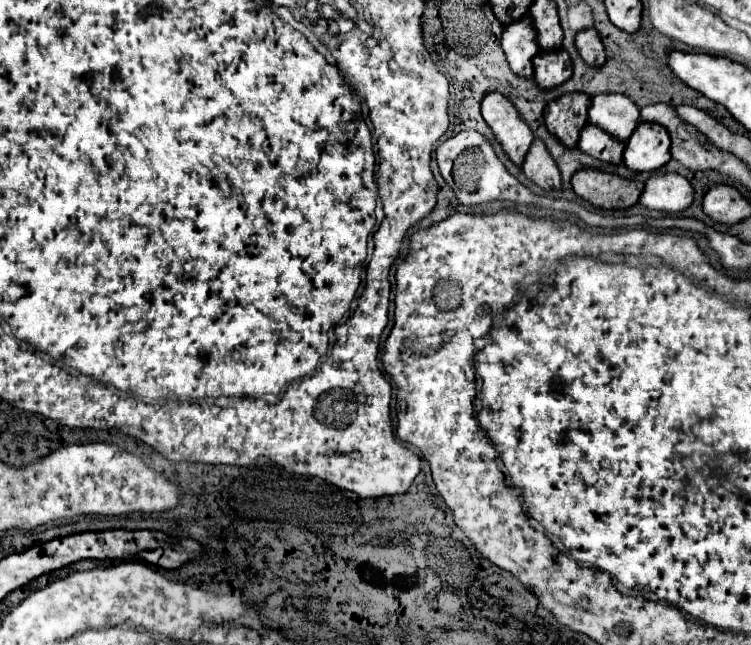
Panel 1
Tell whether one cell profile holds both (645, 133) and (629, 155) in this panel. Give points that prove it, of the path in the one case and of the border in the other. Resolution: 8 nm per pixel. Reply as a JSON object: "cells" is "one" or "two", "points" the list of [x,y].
{"cells":"one","points":[[634,156]]}

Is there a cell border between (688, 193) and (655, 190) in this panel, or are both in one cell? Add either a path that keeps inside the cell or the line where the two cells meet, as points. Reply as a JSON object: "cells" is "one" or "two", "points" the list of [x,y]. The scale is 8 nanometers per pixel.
{"cells":"one","points":[[664,196]]}

